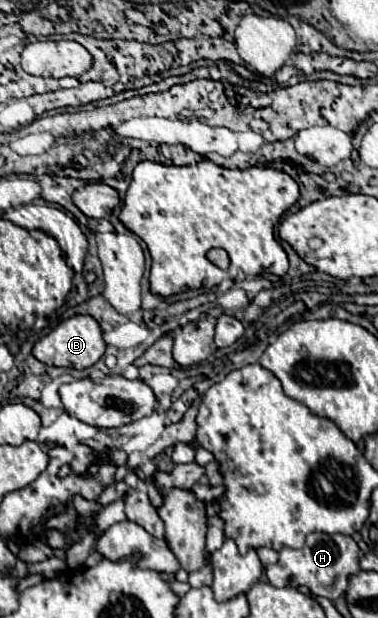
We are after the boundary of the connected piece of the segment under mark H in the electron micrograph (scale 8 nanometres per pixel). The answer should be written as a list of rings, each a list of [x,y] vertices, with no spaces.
[[[313,532],[307,536],[305,546],[295,550],[295,548],[283,548],[279,552],[279,562],[273,566],[267,566],[267,578],[273,586],[293,586],[297,588],[299,584],[305,584],[315,596],[325,596],[329,600],[335,600],[339,596],[343,596],[343,592],[347,590],[347,576],[351,572],[359,572],[359,546],[355,544],[355,540],[351,536],[345,534],[319,534]]]

